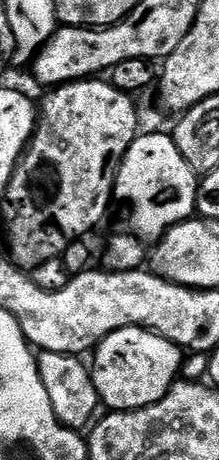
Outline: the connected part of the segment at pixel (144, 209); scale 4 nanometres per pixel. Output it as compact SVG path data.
M147 133L136 136L115 180L115 197L131 204L134 232L148 242L158 242L174 225L192 220L199 200L200 178L177 151L174 136Z

